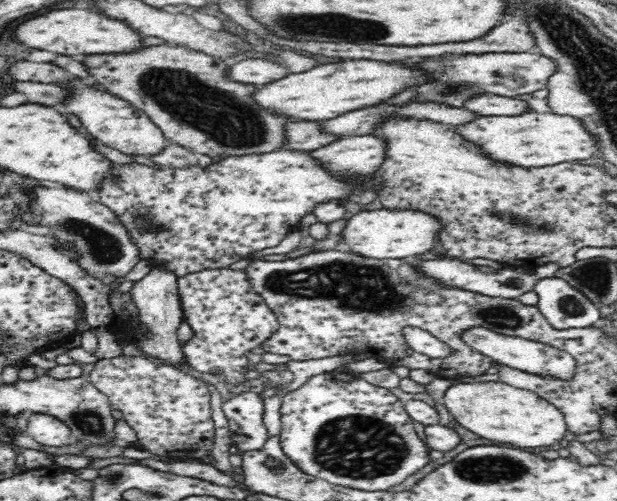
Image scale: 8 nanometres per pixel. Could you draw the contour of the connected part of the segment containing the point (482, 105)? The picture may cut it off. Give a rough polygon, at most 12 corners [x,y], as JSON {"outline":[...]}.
{"outline":[[481,94],[464,105],[479,115],[531,111],[526,97]]}

